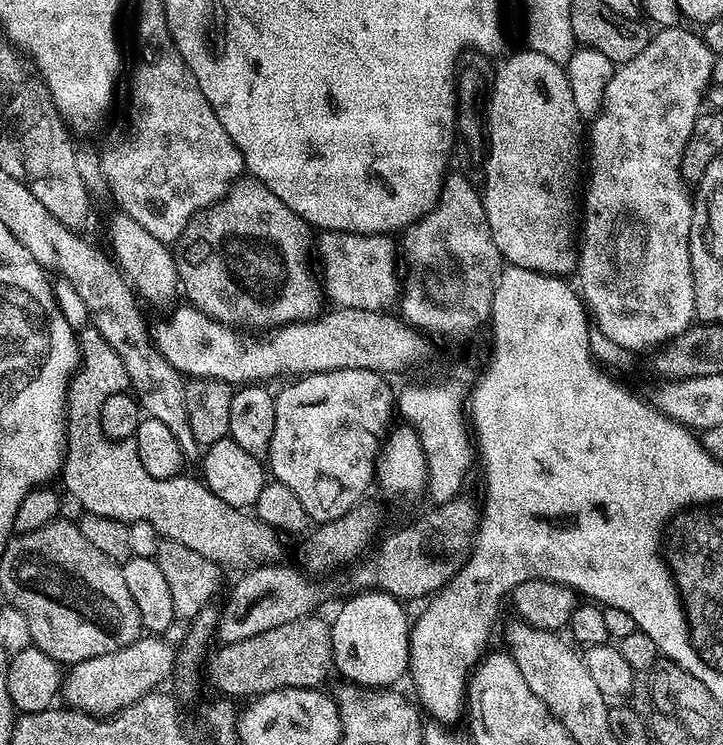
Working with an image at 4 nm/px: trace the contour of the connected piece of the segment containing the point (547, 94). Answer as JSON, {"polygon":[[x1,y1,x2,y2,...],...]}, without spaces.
{"polygon":[[531,50,516,52,496,72,492,80,492,97,488,100,488,112,486,108,486,157,488,161,484,164,484,188,482,184,482,195,484,197,484,209,490,226,490,234,494,238,494,246,498,246,501,257,511,267,525,268,541,272,547,276,567,277,567,272,575,273,578,268,578,225,582,220,582,200,576,197,576,183,581,183,582,156,580,160,580,135,585,135,586,128,582,123,582,117,578,114,578,106,574,106,574,94,570,94,570,82,567,71,561,65,550,62,546,54,538,54]]}

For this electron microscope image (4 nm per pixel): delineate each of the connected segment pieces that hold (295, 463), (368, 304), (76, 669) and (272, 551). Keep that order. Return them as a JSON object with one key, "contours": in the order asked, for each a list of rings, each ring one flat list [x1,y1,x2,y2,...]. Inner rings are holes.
{"contours":[[[343,368,333,372,314,372,293,379,281,392,275,393,274,438,266,457,267,467,278,482,290,486,306,506,309,521,317,525,342,518,346,510,365,499,364,491,378,472,382,445,390,431,394,416,394,388,379,372,365,368]],[[321,231,318,236,318,264,324,267,322,288,333,305,358,310,387,309,402,292,402,276,396,273,398,244,391,235,363,236,353,232]],[[144,634,128,648,102,654,86,662,78,662,67,669,62,680,62,700,69,708,76,708,91,716,111,718,126,706,138,702,147,692,155,692,164,679,173,675,174,648,156,634]],[[85,330,79,333,78,343,80,363,72,376,72,381,68,383,66,447,62,469,63,491,76,495,78,502,82,502,85,512,122,520,127,525,132,525,137,520,144,520,154,526,160,538,182,542,182,546,190,546,190,550,202,554,202,558,210,558,210,562,219,564,225,569,251,570,262,568,265,564,277,563,281,559,281,533,266,522,262,522,251,511,222,502,222,498,218,498,205,486,203,479,196,477,195,480,194,477,188,476,189,474,172,476,168,480,150,478,150,474,146,474,146,470,142,467,142,462,138,462,138,450,132,442,115,445,114,452,108,452,112,444,106,438,106,434,102,434,100,421,102,406,106,403,106,398,110,398,110,394,129,391,126,366,122,366,122,358,114,354,114,346,110,346,110,342,106,342,106,338,102,338,100,332]]]}

